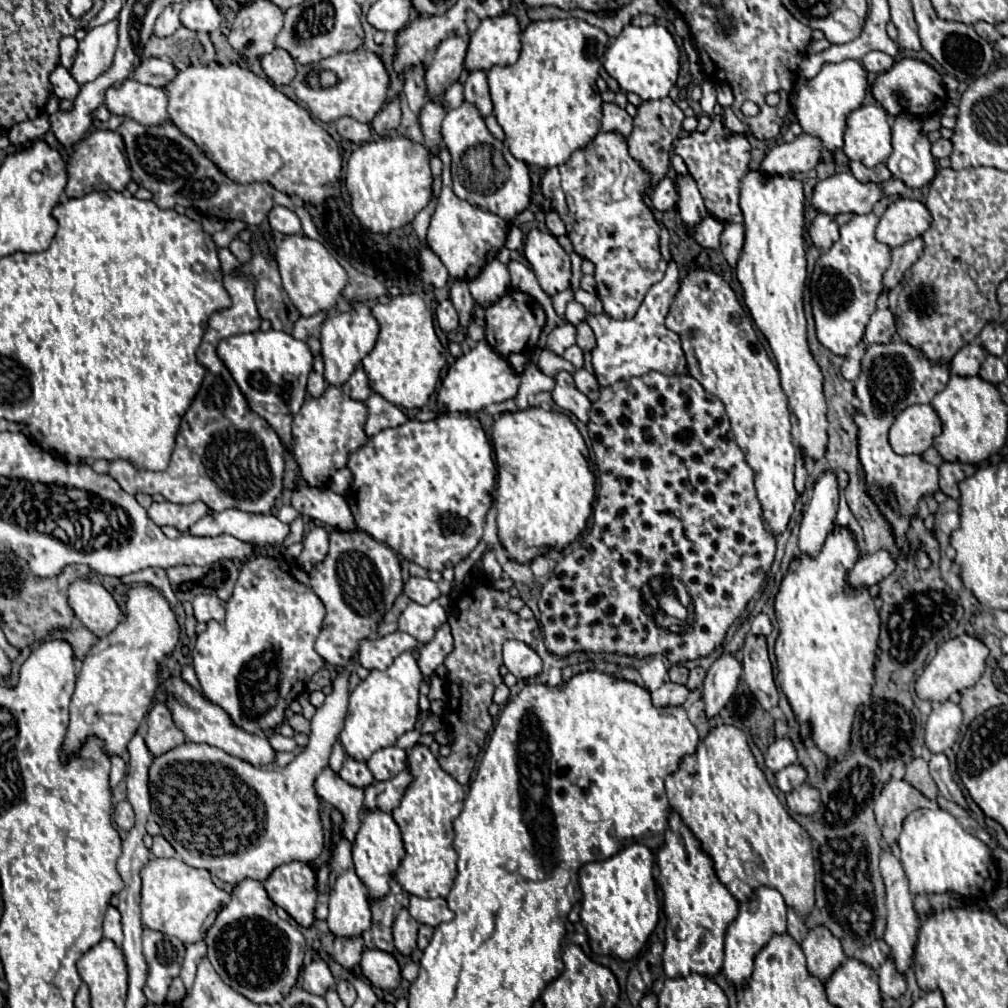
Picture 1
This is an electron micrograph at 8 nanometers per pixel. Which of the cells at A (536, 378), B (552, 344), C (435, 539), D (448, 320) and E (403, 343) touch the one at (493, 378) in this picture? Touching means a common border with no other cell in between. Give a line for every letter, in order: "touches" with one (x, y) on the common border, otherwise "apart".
A: touches (518, 386)
B: apart
C: touches (457, 413)
D: apart
E: touches (436, 388)

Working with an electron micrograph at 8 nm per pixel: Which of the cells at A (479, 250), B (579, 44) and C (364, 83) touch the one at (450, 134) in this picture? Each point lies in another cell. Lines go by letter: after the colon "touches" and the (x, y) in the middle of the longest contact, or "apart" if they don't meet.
A: touches (468, 201)
B: touches (514, 156)
C: apart

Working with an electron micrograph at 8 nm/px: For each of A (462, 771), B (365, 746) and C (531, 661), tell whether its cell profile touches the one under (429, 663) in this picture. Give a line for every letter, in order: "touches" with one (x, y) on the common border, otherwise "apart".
A: touches (453, 640)
B: touches (418, 668)
C: apart

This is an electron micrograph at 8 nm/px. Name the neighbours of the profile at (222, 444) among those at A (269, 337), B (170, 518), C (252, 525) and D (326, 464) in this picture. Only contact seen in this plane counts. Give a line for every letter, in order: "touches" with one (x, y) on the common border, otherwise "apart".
A: touches (240, 388)
B: touches (190, 503)
C: touches (240, 509)
D: touches (284, 470)

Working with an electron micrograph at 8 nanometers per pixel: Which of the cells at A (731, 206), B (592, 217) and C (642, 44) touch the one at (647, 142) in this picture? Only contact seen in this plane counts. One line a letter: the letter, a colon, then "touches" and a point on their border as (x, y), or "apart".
A: touches (675, 140)
B: touches (638, 163)
C: touches (656, 99)

